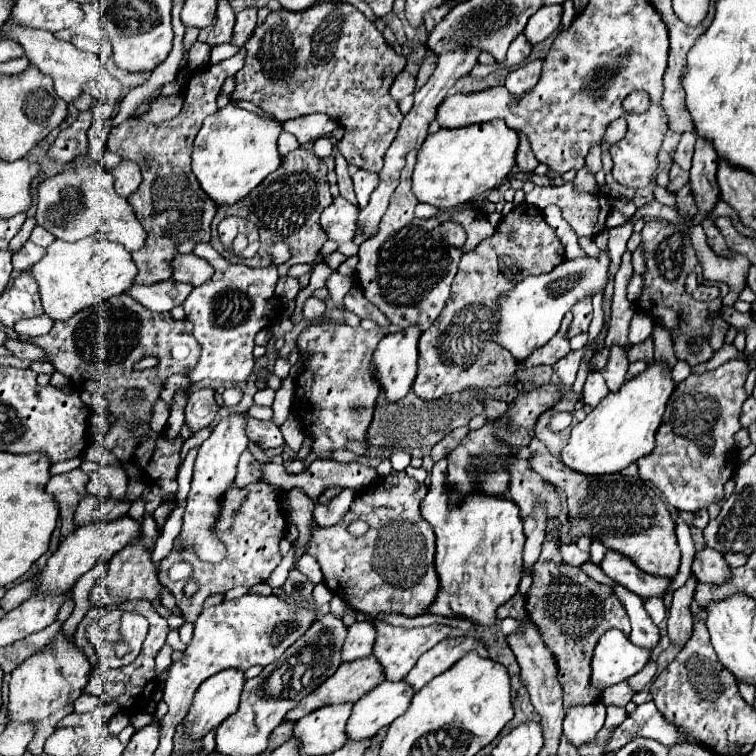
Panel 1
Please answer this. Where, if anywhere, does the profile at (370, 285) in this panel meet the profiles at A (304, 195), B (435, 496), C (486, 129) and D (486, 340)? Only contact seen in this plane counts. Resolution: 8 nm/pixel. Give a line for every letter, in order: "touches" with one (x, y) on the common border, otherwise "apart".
A: apart
B: apart
C: touches (411, 178)
D: touches (454, 277)

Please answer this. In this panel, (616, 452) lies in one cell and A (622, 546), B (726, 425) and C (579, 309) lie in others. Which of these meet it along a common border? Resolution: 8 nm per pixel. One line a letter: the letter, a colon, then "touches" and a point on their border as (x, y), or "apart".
A: touches (585, 474)
B: touches (659, 426)
C: apart

